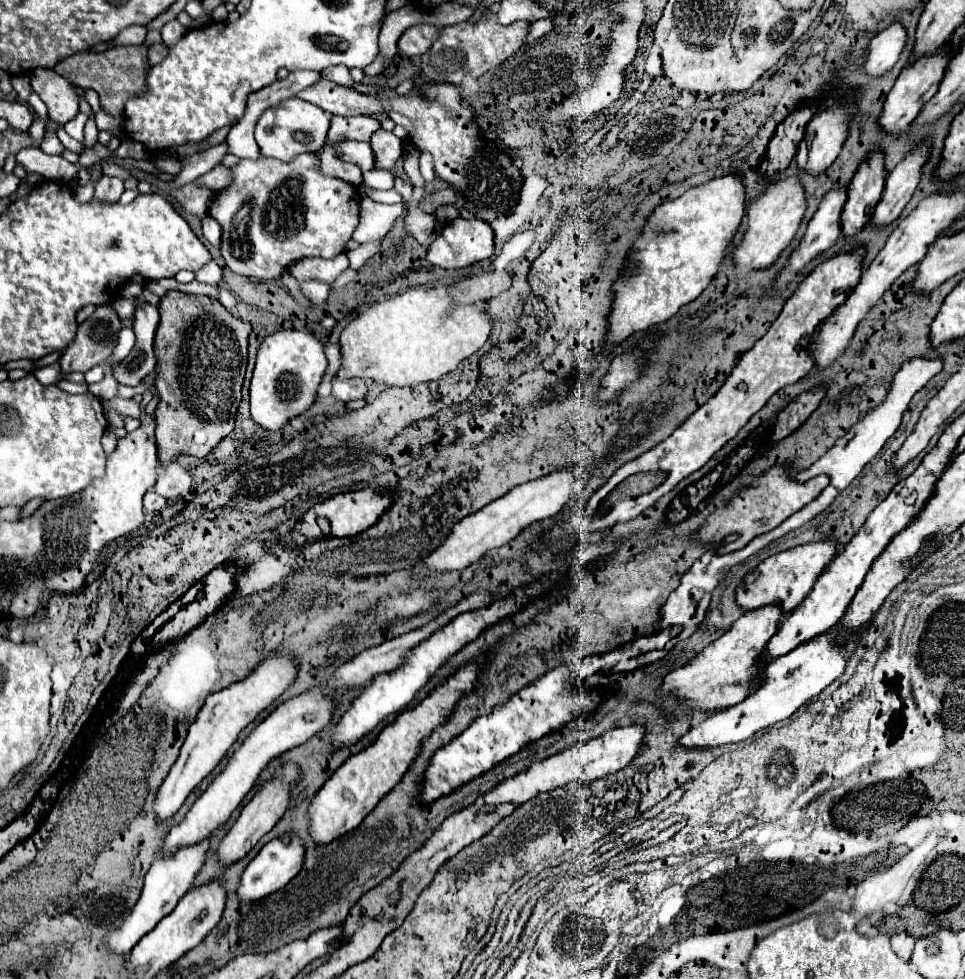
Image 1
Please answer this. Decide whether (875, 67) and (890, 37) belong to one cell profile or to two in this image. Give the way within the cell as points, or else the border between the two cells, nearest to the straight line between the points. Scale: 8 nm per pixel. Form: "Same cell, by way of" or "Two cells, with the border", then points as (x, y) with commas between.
Same cell, by way of (874, 66)

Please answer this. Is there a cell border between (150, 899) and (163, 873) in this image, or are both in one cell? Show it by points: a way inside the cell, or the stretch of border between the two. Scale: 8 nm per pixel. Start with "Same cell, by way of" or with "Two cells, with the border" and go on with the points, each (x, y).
Same cell, by way of (159, 886)

